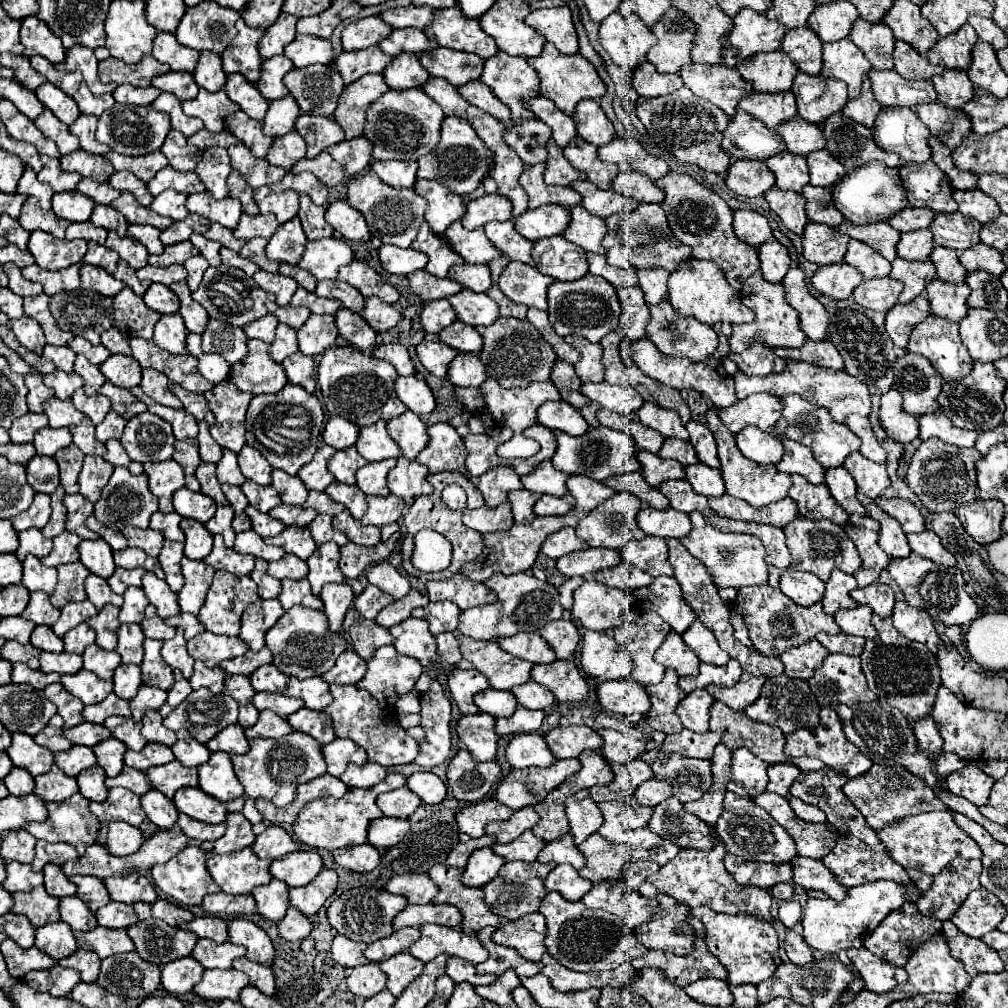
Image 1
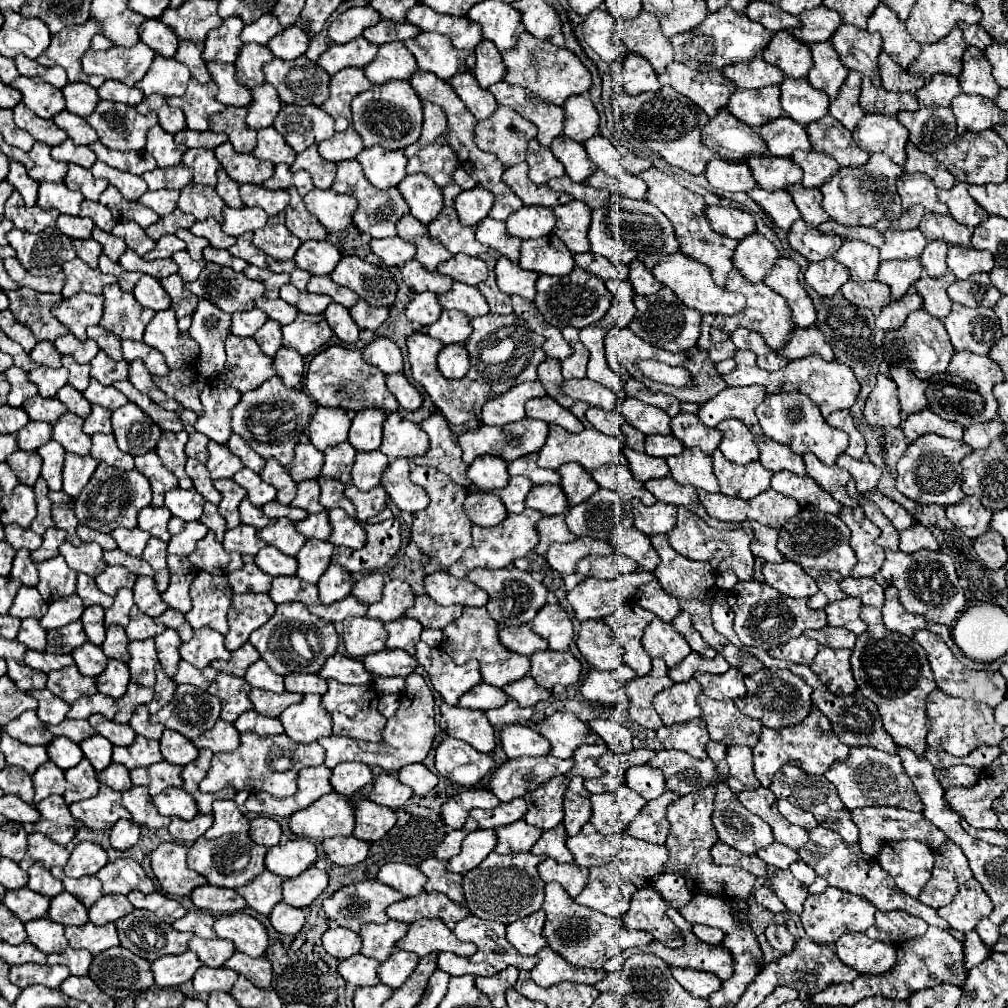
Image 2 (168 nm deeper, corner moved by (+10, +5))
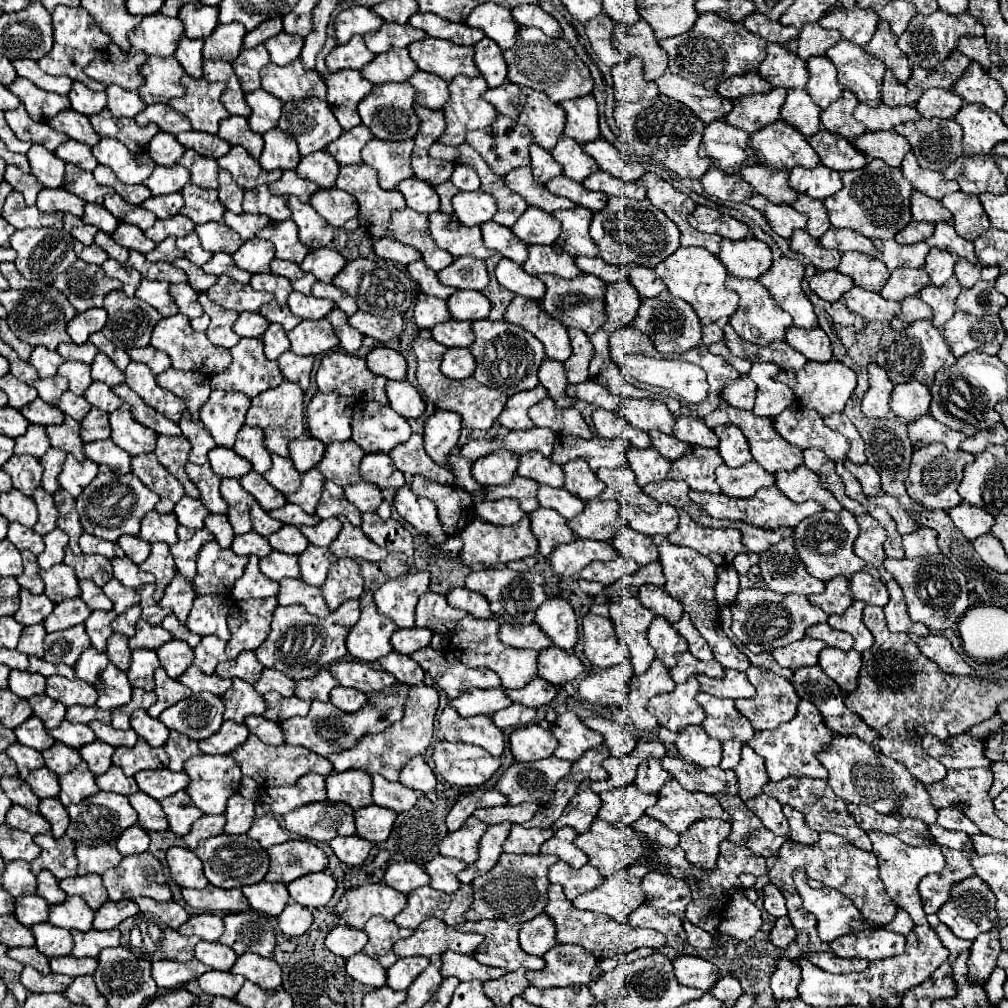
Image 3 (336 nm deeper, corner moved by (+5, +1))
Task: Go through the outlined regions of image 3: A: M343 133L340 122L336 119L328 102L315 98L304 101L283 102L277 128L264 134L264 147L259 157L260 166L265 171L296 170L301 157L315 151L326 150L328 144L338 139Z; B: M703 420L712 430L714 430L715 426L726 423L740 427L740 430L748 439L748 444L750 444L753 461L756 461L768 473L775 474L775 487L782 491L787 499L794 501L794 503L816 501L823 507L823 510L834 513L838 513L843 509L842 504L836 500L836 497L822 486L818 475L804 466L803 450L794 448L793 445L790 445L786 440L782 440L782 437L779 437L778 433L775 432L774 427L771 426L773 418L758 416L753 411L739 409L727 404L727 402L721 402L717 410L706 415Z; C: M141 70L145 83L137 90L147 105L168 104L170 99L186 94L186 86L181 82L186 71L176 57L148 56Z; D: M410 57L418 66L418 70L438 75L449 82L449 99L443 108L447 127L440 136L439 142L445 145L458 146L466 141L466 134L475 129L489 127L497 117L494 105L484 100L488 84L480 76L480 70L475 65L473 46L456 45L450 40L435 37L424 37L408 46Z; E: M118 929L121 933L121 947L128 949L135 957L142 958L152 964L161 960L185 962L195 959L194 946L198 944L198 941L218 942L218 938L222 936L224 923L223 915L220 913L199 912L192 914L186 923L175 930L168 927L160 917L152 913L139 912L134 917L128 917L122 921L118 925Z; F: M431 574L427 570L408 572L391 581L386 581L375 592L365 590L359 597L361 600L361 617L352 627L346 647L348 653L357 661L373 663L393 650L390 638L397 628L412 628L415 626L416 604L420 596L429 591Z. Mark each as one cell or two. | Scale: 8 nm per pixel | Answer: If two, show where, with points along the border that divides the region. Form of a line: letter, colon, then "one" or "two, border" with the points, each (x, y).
A: two, border (277, 128), (280, 128), (294, 139), (301, 156)
B: two, border (803, 464), (790, 470), (781, 470), (775, 474)
C: one
D: two, border (479, 76), (456, 75), (448, 81)
E: two, border (176, 931), (182, 935), (194, 934), (201, 939)
F: two, border (373, 592), (372, 598), (376, 610), (387, 616), (397, 627)

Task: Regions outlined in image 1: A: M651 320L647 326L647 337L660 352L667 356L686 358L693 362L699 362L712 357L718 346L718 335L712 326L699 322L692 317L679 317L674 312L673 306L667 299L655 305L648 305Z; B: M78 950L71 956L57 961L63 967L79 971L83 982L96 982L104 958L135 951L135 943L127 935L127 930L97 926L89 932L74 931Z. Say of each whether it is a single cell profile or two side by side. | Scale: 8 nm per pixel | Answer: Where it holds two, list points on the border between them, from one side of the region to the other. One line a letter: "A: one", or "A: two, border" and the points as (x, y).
A: one
B: two, border (78, 949), (92, 951), (101, 961)

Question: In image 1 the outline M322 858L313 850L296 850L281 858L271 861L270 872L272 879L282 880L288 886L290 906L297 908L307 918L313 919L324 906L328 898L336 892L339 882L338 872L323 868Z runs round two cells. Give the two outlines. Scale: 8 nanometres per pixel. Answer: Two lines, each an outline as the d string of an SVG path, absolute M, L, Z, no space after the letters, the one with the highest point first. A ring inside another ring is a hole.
M296 850L271 861L272 879L282 880L288 887L302 887L323 870L322 858L313 850Z
M323 868L309 884L302 887L288 887L290 906L297 908L307 918L313 919L327 899L336 892L338 882L338 872Z

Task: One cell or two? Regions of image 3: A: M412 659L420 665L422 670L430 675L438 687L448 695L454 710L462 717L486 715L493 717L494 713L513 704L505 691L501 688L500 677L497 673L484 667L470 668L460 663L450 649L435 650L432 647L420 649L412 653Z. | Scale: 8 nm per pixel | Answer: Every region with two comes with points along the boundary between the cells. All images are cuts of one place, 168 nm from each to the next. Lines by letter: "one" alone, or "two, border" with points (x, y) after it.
A: two, border (500, 687), (484, 689), (471, 687), (460, 696), (450, 700)

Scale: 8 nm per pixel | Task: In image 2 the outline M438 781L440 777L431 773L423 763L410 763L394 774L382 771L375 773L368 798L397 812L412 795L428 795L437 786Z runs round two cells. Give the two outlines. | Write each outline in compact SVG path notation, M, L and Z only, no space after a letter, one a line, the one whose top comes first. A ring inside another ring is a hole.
M410 763L396 773L396 777L405 786L409 786L414 791L414 795L425 796L437 786L440 777L431 773L423 763Z
M379 771L375 773L372 788L369 791L368 798L381 806L390 807L393 811L403 807L414 795L413 789L403 785L396 773Z

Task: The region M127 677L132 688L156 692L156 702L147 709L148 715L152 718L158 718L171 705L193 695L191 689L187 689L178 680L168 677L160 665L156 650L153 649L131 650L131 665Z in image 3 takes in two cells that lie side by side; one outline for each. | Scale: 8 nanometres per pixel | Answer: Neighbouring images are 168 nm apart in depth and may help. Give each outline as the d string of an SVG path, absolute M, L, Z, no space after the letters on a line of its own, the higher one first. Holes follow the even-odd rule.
M146 648L131 650L131 665L127 671L130 686L154 692L155 672L160 667L156 650Z
M161 666L155 672L155 688L157 700L148 710L148 715L152 718L158 718L160 714L168 709L171 705L175 705L178 701L183 701L193 695L191 689L187 689L185 685L178 680L168 677L165 669Z

